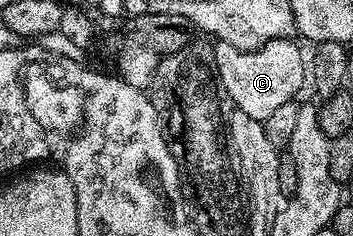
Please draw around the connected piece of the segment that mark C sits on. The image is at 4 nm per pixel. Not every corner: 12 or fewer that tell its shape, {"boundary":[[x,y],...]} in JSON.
{"boundary":[[218,41],[231,106],[261,122],[308,81],[299,42],[259,49]]}

